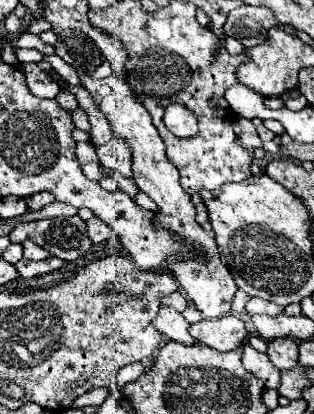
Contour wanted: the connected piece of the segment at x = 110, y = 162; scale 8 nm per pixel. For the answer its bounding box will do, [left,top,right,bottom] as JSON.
[96,139,132,179]

